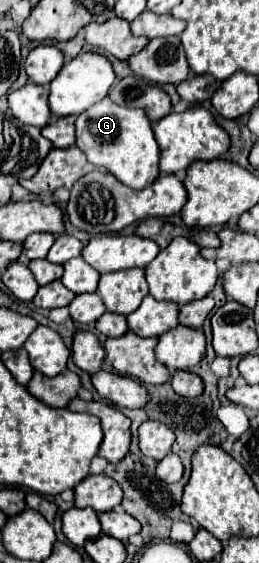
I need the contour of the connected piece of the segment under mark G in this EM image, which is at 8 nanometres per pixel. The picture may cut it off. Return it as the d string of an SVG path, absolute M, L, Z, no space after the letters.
M103 98L89 110L77 116L77 146L95 166L103 166L115 174L119 182L141 190L159 176L159 146L151 132L151 122L141 110L117 106Z

